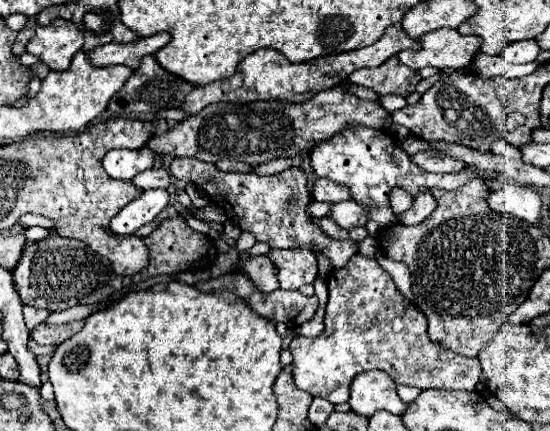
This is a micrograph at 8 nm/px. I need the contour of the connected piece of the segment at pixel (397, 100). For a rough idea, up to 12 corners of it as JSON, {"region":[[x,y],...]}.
{"region":[[380,96],[390,114],[408,106],[406,98]]}

